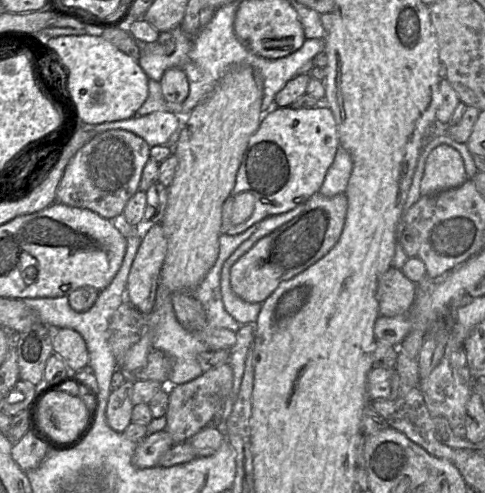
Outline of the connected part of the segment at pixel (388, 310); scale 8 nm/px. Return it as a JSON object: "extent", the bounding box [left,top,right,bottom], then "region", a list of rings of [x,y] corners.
{"extent":[377,267,417,317],"region":[[[395,267],[380,278],[377,287],[379,316],[395,317],[407,314],[416,299],[417,285]]]}

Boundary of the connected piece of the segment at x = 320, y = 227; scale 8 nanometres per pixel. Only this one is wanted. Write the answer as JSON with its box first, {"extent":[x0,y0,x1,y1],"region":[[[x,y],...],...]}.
{"extent":[231,193,347,305],"region":[[[345,193],[331,198],[315,194],[303,205],[297,217],[258,241],[231,267],[233,293],[245,302],[262,305],[282,282],[304,272],[337,244],[346,220],[347,206]]]}

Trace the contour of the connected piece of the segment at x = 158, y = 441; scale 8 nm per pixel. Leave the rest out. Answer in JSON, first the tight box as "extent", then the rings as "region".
{"extent":[133,430,173,468],"region":[[[166,430],[147,434],[138,442],[133,454],[133,464],[138,468],[157,466],[161,455],[173,445],[173,439]]]}

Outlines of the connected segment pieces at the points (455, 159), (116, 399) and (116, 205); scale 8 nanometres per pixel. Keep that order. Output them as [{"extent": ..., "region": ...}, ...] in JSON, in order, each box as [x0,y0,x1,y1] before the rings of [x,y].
[{"extent":[421,145,468,196],"region":[[[447,145],[434,148],[426,158],[421,196],[457,188],[468,180],[461,155]]]},{"extent":[106,381,133,433],"region":[[[125,381],[119,388],[111,391],[106,408],[106,419],[109,426],[123,433],[132,421],[133,381]]]},{"extent":[56,129,150,220],"region":[[[112,129],[95,135],[69,161],[56,189],[56,202],[90,210],[107,220],[117,218],[130,198],[139,191],[143,169],[150,159],[150,149],[144,139],[127,130]]]}]

